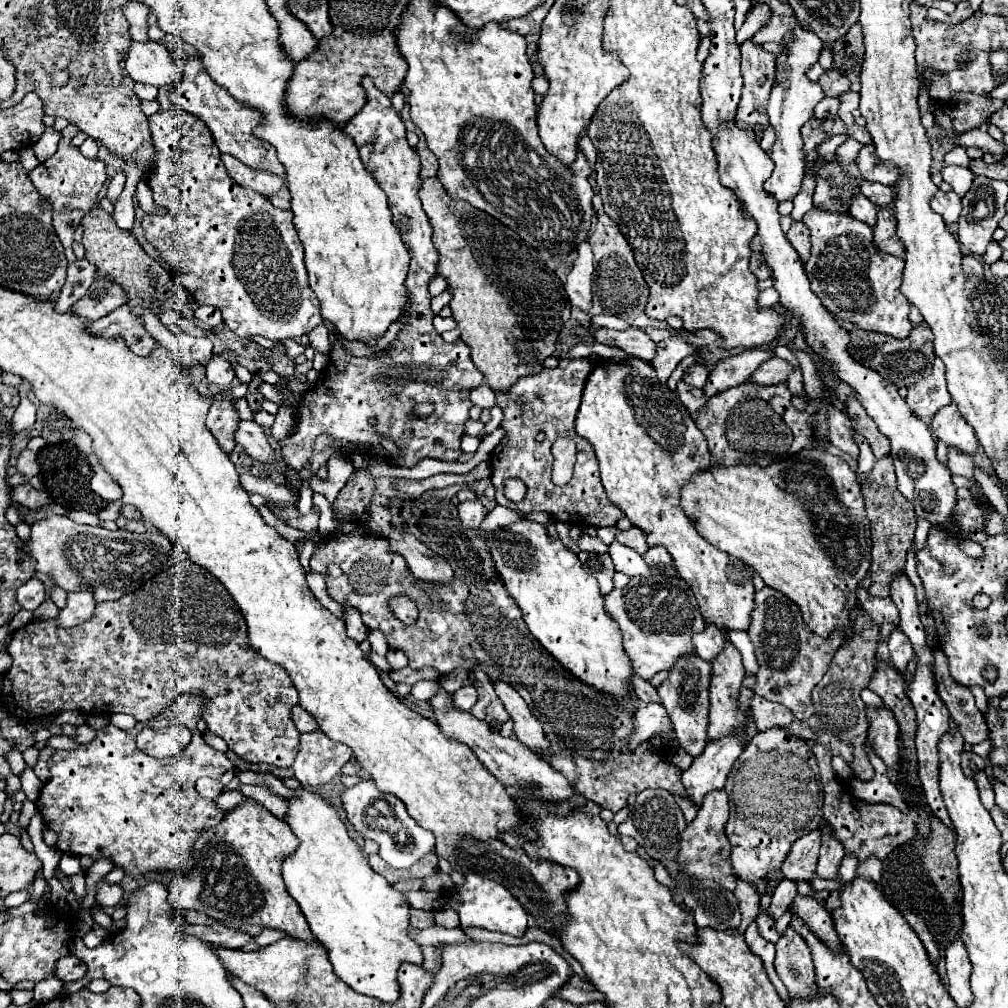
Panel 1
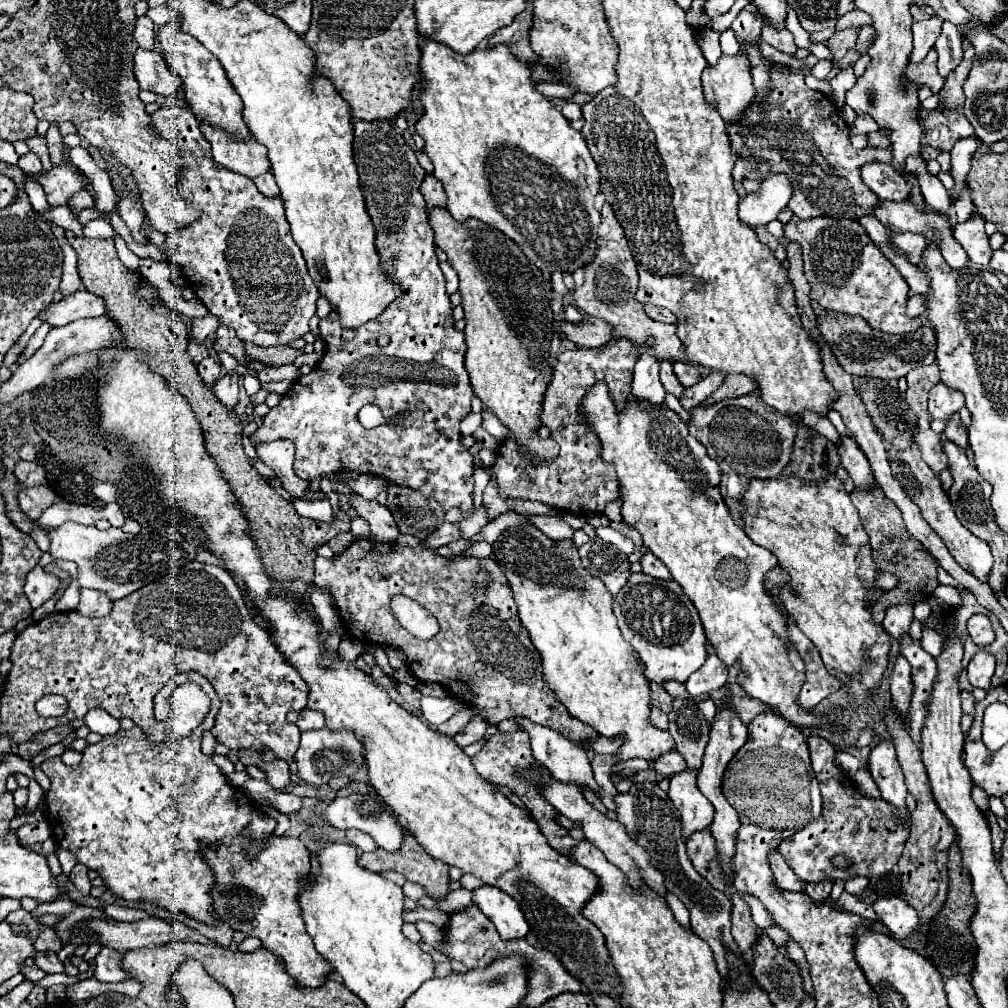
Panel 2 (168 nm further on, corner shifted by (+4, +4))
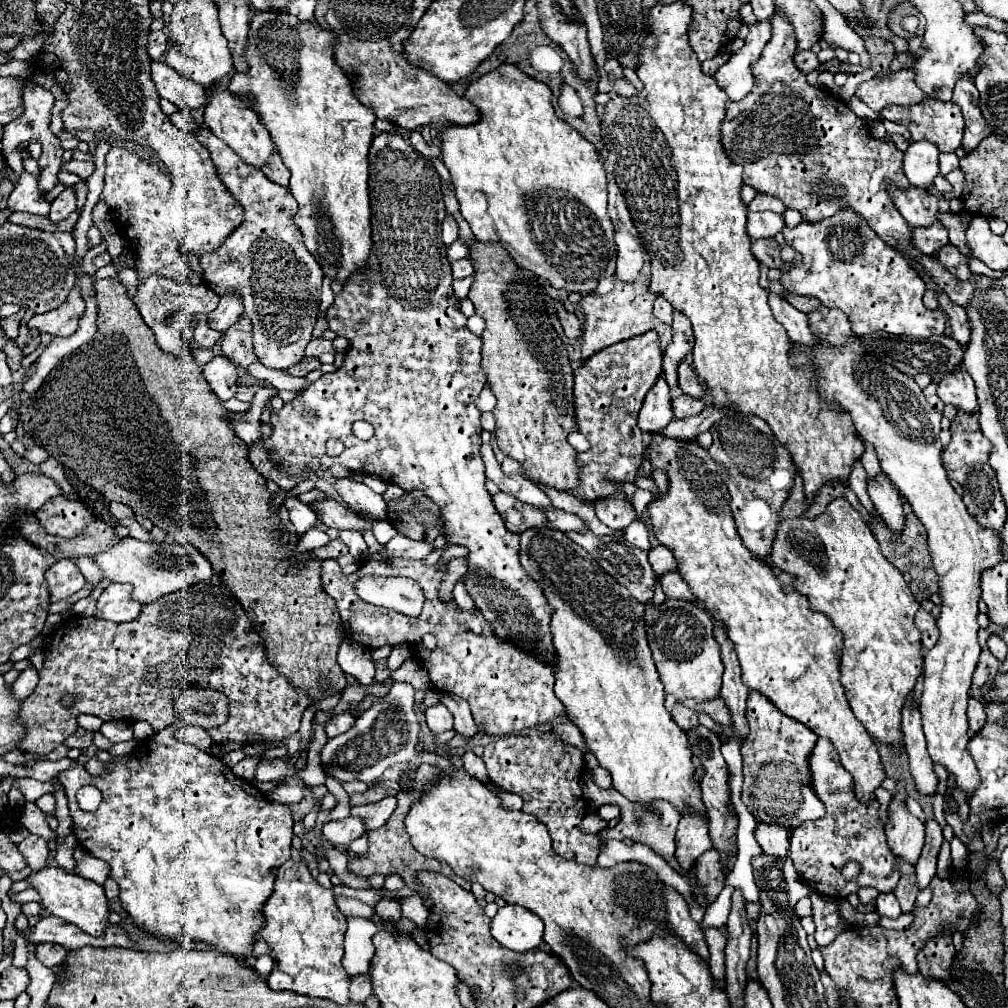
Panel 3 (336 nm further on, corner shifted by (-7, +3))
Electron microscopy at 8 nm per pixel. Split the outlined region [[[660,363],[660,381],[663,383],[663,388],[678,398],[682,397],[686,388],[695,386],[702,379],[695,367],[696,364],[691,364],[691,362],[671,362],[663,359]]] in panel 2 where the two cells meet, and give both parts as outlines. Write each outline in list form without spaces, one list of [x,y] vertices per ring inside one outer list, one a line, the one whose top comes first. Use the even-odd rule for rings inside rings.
[[[663,359],[660,360],[660,363],[660,381],[663,383],[663,388],[666,389],[666,392],[678,398],[682,397],[682,393],[686,388],[677,379],[673,369],[673,362]]]
[[[681,361],[673,362],[674,373],[679,379],[681,385],[685,388],[689,388],[691,386],[695,386],[696,383],[701,381],[702,377],[695,367],[696,364],[682,363]]]

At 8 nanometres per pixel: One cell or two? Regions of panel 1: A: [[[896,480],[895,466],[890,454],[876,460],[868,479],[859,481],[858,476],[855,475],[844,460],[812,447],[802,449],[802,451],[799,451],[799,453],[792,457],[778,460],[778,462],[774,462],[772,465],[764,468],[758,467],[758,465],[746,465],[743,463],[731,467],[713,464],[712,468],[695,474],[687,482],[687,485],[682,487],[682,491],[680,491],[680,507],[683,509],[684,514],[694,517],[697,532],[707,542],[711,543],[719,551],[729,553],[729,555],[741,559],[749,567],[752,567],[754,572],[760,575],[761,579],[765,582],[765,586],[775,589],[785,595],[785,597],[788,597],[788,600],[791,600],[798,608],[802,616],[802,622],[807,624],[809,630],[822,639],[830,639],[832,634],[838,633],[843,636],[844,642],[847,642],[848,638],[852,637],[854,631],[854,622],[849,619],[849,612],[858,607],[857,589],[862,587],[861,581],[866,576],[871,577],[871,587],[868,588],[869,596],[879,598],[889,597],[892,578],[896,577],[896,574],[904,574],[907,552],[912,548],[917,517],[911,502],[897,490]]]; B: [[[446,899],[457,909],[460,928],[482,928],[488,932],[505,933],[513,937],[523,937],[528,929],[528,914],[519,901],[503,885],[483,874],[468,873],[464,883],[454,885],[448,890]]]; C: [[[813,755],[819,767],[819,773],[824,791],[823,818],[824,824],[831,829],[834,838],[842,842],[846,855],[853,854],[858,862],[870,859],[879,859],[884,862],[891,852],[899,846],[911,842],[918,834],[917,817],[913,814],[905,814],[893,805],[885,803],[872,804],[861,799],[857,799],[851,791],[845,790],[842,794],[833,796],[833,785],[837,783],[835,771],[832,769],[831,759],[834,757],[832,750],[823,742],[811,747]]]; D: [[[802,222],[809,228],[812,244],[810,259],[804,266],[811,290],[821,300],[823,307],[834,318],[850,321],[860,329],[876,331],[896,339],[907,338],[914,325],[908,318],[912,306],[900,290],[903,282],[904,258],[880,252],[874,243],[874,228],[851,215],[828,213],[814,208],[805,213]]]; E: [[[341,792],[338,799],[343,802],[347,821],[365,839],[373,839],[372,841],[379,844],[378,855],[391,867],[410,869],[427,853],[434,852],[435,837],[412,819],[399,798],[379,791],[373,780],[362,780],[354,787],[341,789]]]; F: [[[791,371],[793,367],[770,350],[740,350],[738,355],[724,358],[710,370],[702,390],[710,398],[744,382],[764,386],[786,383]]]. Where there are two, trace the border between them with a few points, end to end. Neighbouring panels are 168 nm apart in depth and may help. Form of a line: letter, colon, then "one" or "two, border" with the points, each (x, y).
A: two, border (859, 481), (871, 537), (871, 560), (868, 575)
B: one
C: one
D: one
E: one
F: two, border (773, 355), (767, 358), (746, 381)

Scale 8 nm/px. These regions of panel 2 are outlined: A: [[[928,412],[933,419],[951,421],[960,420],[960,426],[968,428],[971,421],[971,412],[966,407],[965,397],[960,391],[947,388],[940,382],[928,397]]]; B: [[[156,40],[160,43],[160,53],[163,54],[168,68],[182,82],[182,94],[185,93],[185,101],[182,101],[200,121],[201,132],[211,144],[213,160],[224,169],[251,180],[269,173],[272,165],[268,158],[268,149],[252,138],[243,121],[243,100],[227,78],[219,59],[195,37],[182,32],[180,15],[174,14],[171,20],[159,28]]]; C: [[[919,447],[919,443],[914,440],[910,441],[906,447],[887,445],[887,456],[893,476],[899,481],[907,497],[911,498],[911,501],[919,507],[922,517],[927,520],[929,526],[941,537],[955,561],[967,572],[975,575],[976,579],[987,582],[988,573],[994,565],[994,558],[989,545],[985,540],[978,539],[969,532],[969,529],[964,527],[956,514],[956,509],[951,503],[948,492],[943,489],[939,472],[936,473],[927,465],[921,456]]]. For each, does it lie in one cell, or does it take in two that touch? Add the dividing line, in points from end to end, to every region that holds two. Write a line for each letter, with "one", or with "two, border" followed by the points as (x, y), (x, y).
A: one
B: two, border (200, 124), (206, 123), (219, 127), (234, 140), (248, 140), (251, 138)
C: one

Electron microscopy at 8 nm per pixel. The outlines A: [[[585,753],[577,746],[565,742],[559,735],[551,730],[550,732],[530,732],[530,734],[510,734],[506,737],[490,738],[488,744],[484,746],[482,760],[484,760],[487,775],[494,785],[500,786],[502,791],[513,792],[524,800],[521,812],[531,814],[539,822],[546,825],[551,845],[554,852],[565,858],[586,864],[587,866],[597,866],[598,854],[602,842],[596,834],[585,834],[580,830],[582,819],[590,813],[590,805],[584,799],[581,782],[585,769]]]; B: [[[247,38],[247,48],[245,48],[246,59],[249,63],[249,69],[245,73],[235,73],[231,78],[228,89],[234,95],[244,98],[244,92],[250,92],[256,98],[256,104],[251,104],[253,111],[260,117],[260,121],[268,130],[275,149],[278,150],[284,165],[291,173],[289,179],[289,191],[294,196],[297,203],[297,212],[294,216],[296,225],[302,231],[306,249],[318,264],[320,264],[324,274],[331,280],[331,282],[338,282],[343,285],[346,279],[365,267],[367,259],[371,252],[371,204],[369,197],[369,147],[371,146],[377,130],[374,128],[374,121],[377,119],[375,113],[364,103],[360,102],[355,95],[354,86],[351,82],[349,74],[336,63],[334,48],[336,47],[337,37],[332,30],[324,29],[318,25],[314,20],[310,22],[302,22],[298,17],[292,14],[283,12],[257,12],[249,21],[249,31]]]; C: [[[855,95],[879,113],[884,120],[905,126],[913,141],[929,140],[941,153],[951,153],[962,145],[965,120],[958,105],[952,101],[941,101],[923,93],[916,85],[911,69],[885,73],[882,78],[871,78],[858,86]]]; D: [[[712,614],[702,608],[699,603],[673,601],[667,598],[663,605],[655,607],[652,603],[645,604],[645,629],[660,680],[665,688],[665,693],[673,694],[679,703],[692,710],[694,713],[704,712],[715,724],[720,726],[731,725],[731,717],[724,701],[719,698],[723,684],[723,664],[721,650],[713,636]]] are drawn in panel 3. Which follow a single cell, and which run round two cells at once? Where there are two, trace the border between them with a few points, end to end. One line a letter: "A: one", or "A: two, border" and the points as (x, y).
A: one
B: one
C: two, border (929, 96), (925, 96), (909, 105), (891, 103), (879, 113)
D: two, border (718, 697), (708, 700), (696, 700), (694, 698), (679, 700)

